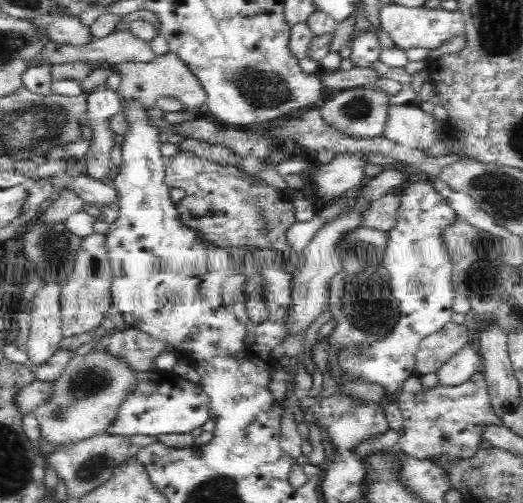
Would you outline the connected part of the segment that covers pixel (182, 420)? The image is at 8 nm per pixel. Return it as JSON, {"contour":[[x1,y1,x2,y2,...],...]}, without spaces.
{"contour":[[155,372,139,373,141,383,139,383,137,391,133,391,133,395,129,395,128,401,124,403,123,407,120,407,117,421,113,422,105,433,126,437,137,434,151,436,167,433,192,433,193,429,201,427,210,418,210,400,199,384,191,383,176,375,167,384,155,384,155,375]]}

